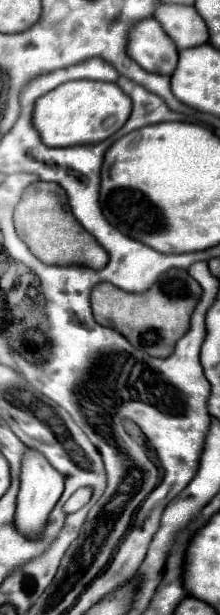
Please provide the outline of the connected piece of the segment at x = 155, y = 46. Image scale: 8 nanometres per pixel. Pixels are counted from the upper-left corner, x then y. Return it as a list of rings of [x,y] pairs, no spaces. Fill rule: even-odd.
[[[153,17],[133,25],[127,37],[127,55],[149,73],[171,75],[177,67],[177,47]]]

